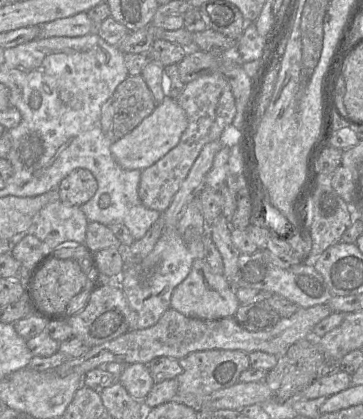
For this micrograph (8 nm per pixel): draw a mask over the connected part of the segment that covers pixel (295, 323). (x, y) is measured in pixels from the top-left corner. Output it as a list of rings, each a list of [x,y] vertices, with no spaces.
[[[327,304],[298,308],[292,316],[281,318],[273,328],[251,332],[239,326],[233,317],[218,320],[201,320],[187,317],[169,308],[153,326],[127,331],[111,341],[90,348],[81,357],[68,359],[54,370],[48,371],[52,371],[59,376],[66,376],[71,373],[85,375],[87,372],[111,362],[148,364],[156,357],[169,357],[180,360],[192,352],[213,349],[241,350],[247,354],[261,351],[279,356],[295,342],[311,337],[313,327],[331,313],[332,310]]]

